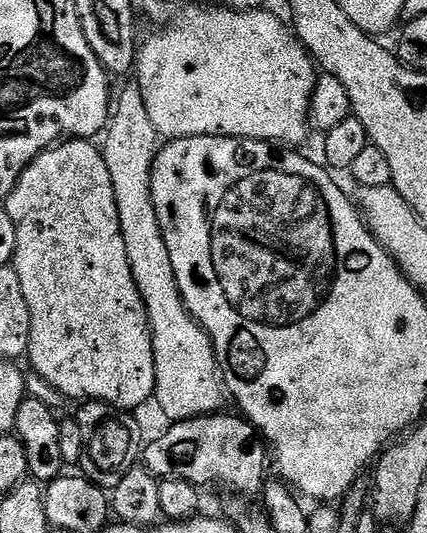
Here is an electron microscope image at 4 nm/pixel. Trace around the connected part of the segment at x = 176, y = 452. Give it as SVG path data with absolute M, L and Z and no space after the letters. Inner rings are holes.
M216 412L210 416L204 416L202 418L190 418L184 422L177 422L168 425L168 430L165 431L160 438L155 438L152 440L152 442L150 439L145 446L145 465L150 474L160 480L164 478L168 478L169 480L185 480L186 482L192 482L193 485L200 488L206 488L206 486L224 486L224 488L227 489L227 492L230 492L235 496L252 496L251 494L258 495L265 485L265 477L263 478L263 473L266 472L267 466L269 470L268 447L265 445L259 431L256 430L246 418L242 416L236 416L236 418L234 418L233 415L227 413L228 412Z

